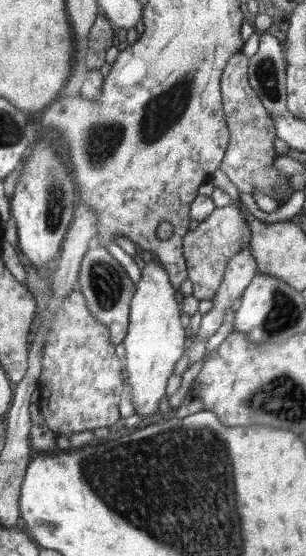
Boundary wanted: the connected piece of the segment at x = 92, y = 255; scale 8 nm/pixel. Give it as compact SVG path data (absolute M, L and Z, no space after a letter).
M97 243L86 251L77 282L91 315L110 329L110 342L114 345L120 344L127 333L130 305L137 286L106 247L99 246Z

